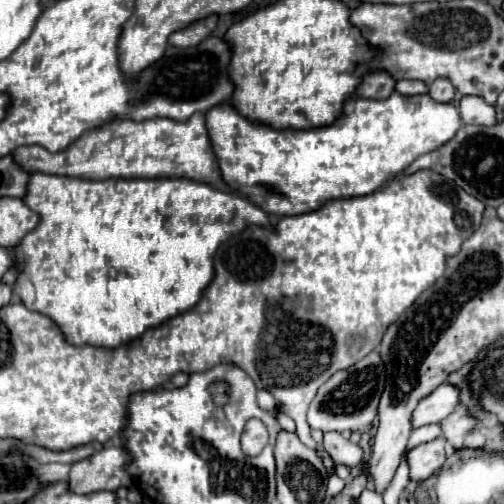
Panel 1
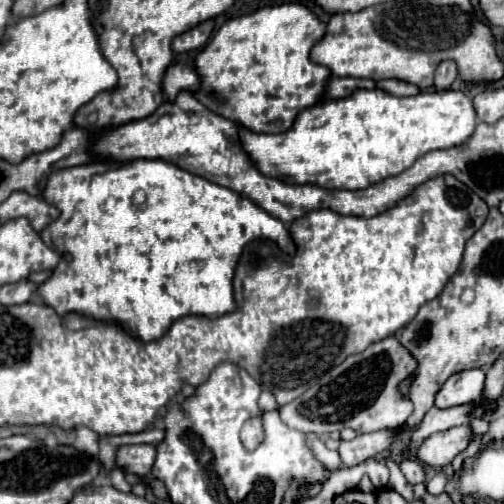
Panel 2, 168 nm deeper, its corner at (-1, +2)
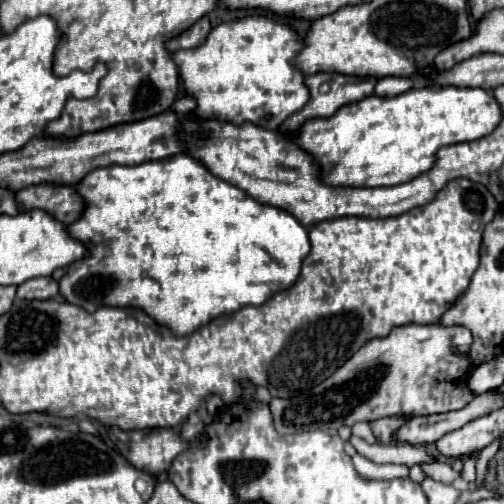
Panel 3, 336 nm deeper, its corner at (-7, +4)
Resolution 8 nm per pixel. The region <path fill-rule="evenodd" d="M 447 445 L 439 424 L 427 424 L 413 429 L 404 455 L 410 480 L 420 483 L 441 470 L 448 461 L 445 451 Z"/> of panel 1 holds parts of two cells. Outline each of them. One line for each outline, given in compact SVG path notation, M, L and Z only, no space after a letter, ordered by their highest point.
M427 424L418 429L413 429L410 434L407 447L415 448L419 444L431 442L441 436L441 428L439 424Z
M441 435L431 442L408 448L404 460L408 463L410 480L420 483L441 470L448 461L445 451L447 445L447 440Z

